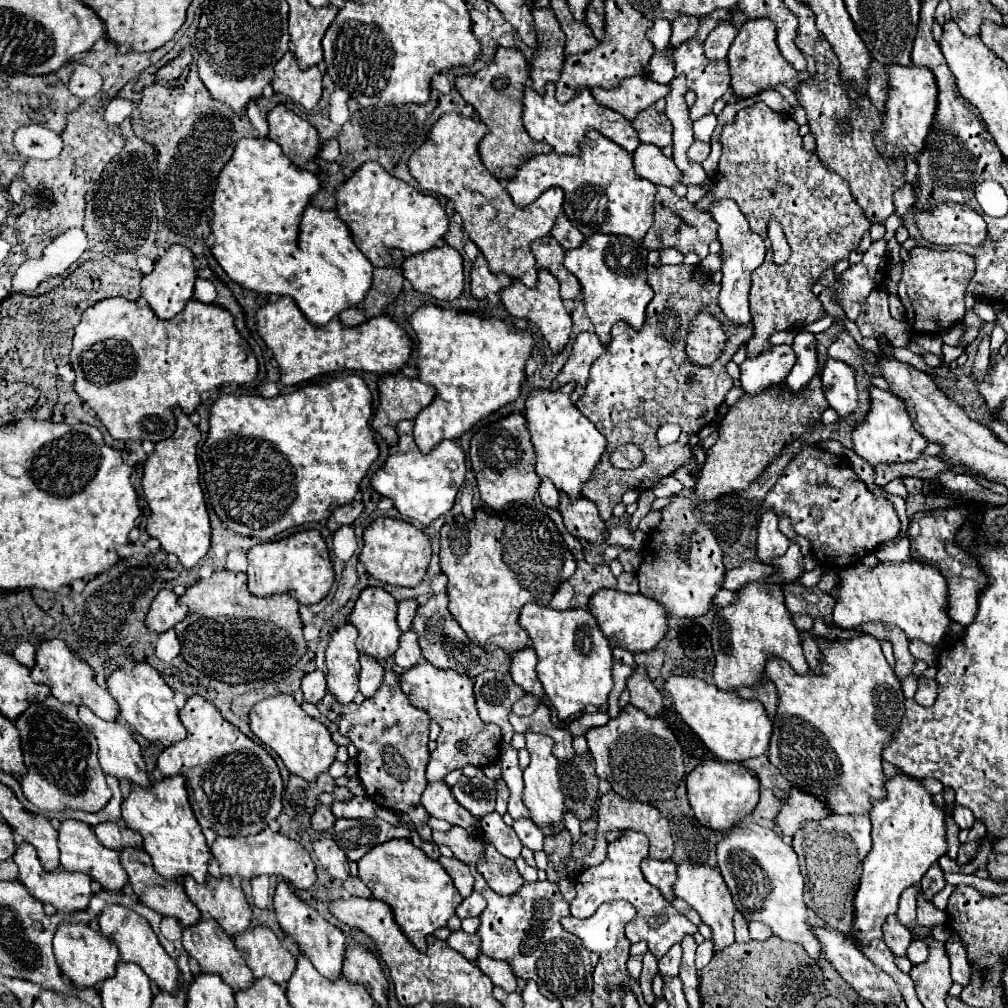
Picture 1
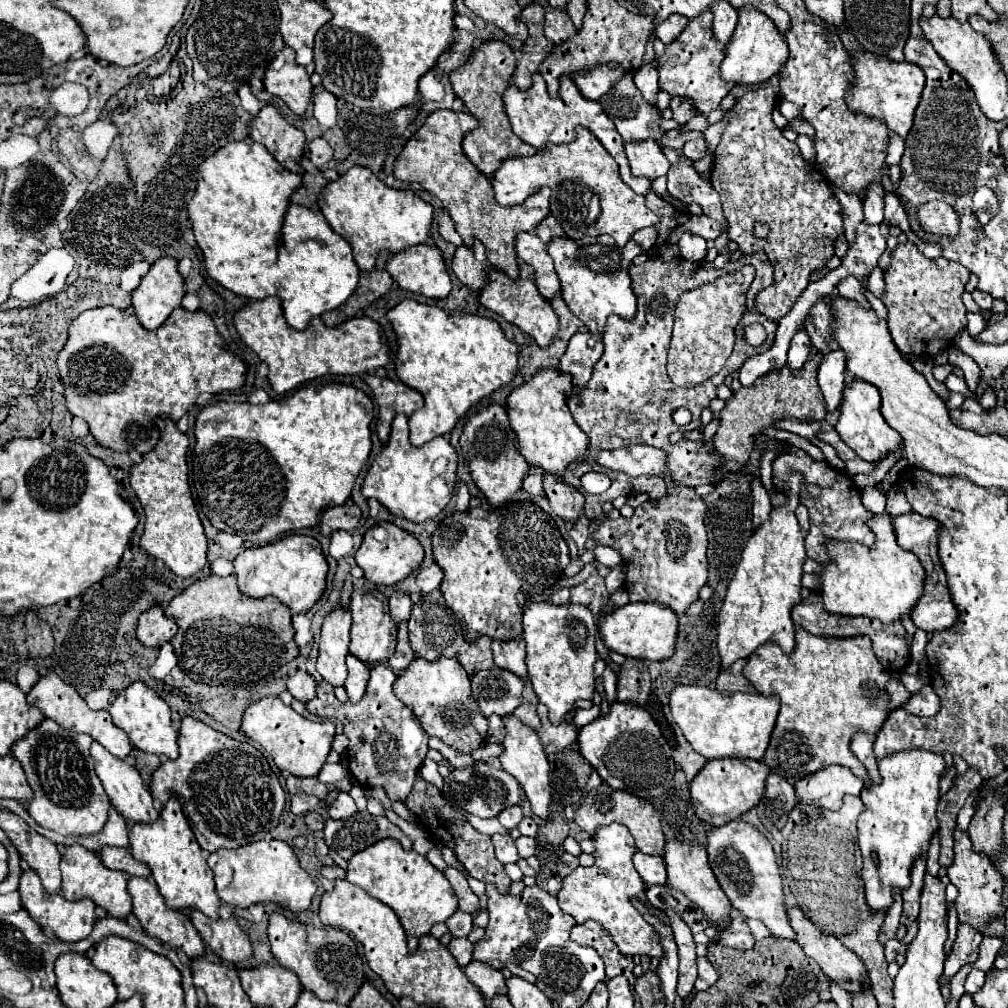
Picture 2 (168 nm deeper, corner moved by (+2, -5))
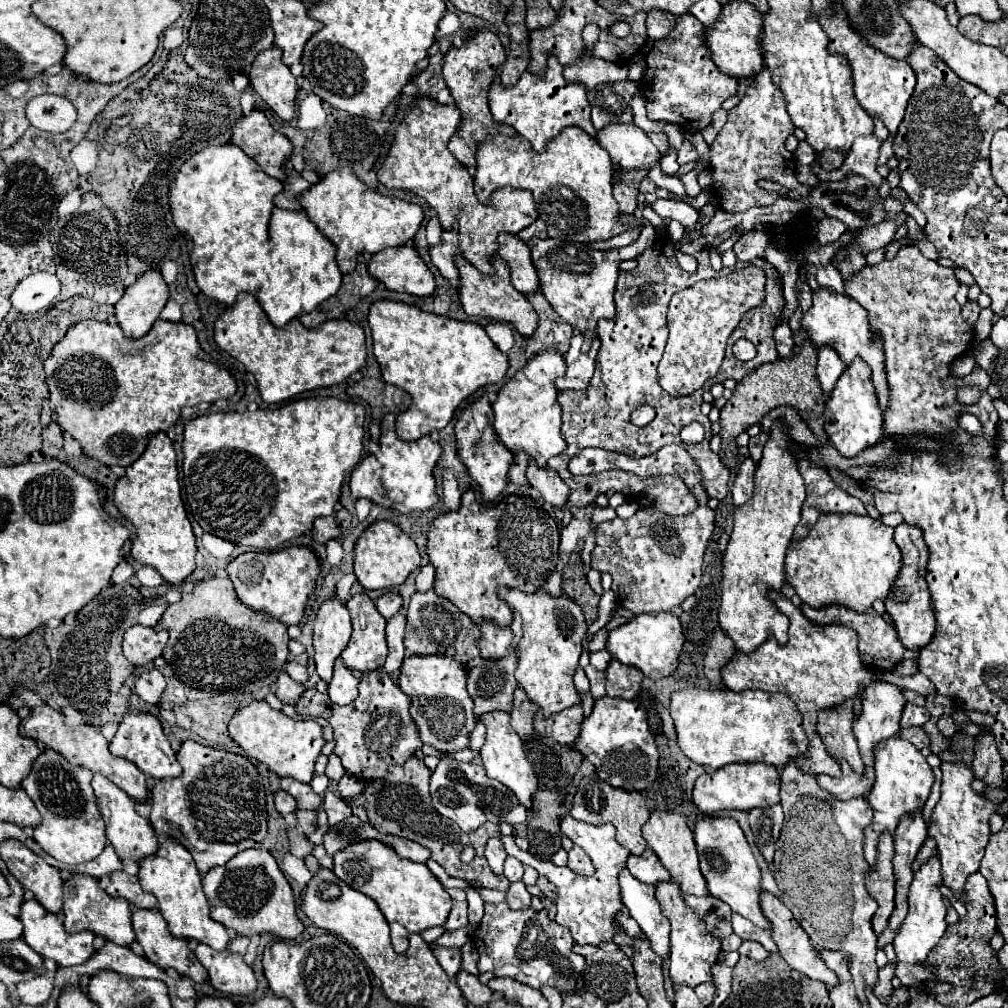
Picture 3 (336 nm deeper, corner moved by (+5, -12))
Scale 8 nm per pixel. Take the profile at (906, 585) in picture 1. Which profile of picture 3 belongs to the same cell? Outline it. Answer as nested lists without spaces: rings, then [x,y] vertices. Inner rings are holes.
[[[823,516],[817,526],[809,532],[807,540],[791,542],[787,552],[787,582],[793,584],[795,592],[801,596],[805,604],[811,608],[823,606],[845,606],[859,614],[867,614],[873,610],[875,600],[885,600],[893,588],[901,572],[901,550],[893,542],[893,528],[885,526],[881,520],[873,520],[869,516]]]

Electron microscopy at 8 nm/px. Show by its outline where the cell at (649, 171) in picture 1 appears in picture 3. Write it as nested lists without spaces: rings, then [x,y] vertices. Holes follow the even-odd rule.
[[[635,124],[607,126],[607,130],[597,132],[597,142],[623,170],[653,170],[659,166],[659,150]]]

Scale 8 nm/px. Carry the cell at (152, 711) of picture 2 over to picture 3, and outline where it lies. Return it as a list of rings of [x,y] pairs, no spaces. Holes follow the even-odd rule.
[[[127,712],[117,728],[117,734],[113,736],[109,750],[115,756],[123,756],[131,760],[143,774],[149,774],[153,778],[175,778],[181,776],[181,766],[175,760],[175,750],[171,748],[167,736],[163,734],[161,722],[149,714],[149,712]]]

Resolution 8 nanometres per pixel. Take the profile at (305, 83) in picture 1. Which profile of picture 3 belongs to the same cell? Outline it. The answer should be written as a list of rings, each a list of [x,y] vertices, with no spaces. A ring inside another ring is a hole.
[[[271,48],[255,58],[249,80],[253,90],[279,114],[283,120],[291,120],[295,116],[297,102],[297,78],[291,70],[281,62],[281,50]]]

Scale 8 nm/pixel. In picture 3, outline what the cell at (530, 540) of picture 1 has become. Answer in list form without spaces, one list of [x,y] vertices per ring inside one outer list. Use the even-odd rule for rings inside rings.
[[[473,492],[463,494],[463,504],[457,512],[445,512],[433,520],[427,534],[427,554],[435,566],[435,592],[453,602],[475,624],[495,622],[497,626],[511,626],[513,612],[499,598],[499,588],[519,588],[521,592],[541,590],[545,580],[555,572],[559,560],[559,530],[549,512],[531,496],[509,494],[499,504],[481,506],[475,502]]]

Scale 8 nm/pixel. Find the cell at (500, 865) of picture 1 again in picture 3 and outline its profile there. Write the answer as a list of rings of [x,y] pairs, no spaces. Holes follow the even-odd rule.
[[[409,758],[401,768],[397,766],[395,770],[391,770],[391,774],[387,776],[387,782],[371,782],[365,786],[363,794],[367,798],[367,814],[369,814],[369,822],[385,834],[395,834],[413,842],[419,842],[421,846],[425,846],[431,852],[431,858],[435,862],[439,862],[445,872],[453,878],[461,878],[465,882],[469,882],[471,886],[479,886],[479,888],[495,888],[495,890],[507,890],[509,888],[509,880],[501,874],[493,874],[491,868],[487,866],[487,860],[483,856],[485,844],[491,836],[499,836],[499,824],[493,822],[485,822],[483,826],[479,826],[479,830],[473,832],[463,832],[459,826],[455,826],[455,822],[451,822],[449,818],[443,818],[433,806],[431,806],[431,796],[429,796],[429,778],[431,778],[431,770],[423,764],[423,760]],[[465,846],[473,846],[475,848],[475,858],[469,864],[461,862],[461,850]]]

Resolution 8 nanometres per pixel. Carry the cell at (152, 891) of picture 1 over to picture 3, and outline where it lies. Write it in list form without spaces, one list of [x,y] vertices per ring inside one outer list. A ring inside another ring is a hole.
[[[135,908],[133,910],[133,928],[135,928],[137,942],[141,944],[145,956],[151,962],[155,962],[161,968],[175,968],[181,976],[191,976],[195,982],[203,982],[207,978],[207,970],[203,968],[203,964],[197,962],[193,950],[189,948],[189,942],[183,940],[183,938],[171,936],[171,932],[167,930],[167,924],[163,922],[163,916],[159,914],[159,910]]]

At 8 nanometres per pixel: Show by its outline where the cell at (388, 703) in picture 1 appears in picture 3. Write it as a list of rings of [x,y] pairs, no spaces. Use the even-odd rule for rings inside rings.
[[[373,670],[363,674],[359,682],[359,698],[349,706],[337,706],[327,694],[315,688],[305,690],[301,702],[295,706],[303,718],[325,718],[335,732],[335,754],[341,758],[347,774],[363,780],[385,780],[389,766],[403,766],[415,750],[421,748],[419,732],[409,716],[409,696],[387,676],[383,670]]]

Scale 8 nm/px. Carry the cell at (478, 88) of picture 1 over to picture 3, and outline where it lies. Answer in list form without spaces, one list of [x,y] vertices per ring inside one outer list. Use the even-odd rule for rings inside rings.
[[[487,28],[475,32],[475,36],[469,38],[467,42],[463,42],[459,48],[451,48],[443,60],[445,84],[451,90],[451,96],[455,98],[457,108],[461,110],[461,124],[459,124],[455,136],[449,140],[449,150],[471,174],[475,172],[475,164],[477,164],[475,154],[477,154],[479,144],[483,144],[483,140],[487,140],[489,136],[495,136],[495,134],[505,134],[511,138],[517,136],[515,128],[511,128],[507,124],[497,124],[493,120],[491,110],[489,110],[489,100],[487,100],[487,92],[489,92],[493,80],[497,78],[497,72],[499,72],[503,60],[505,60],[505,50],[501,46],[497,34],[493,34]]]

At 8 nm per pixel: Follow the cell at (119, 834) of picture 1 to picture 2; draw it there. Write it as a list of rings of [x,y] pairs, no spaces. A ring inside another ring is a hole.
[[[104,847],[100,851],[100,859],[102,863],[108,867],[108,869],[114,869],[114,871],[124,871],[132,877],[144,877],[150,881],[150,869],[136,861],[132,857],[132,853],[128,849],[118,849],[118,847]]]

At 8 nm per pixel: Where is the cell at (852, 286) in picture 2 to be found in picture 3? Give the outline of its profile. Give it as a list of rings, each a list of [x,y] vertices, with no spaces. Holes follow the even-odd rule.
[[[833,264],[817,268],[817,282],[823,288],[829,288],[829,290],[839,292],[839,294],[845,294],[845,280],[843,280],[841,272]]]

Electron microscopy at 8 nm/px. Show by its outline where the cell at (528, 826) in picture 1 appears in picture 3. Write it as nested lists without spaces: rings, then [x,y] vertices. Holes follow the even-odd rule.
[[[507,856],[507,860],[505,860],[505,872],[503,872],[511,882],[515,882],[515,880],[521,880],[523,878],[523,864],[517,860],[517,858],[513,858],[513,856]]]

